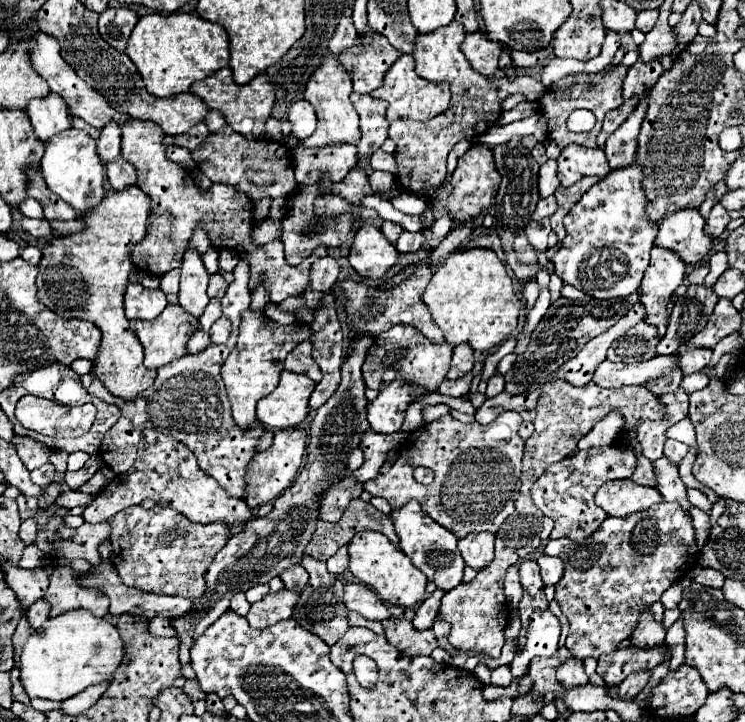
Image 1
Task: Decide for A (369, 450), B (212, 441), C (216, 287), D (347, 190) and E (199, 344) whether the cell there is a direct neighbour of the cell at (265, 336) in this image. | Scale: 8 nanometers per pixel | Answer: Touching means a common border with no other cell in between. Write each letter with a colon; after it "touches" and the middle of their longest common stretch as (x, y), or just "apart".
A: apart
B: touches (223, 380)
C: apart
D: apart
E: apart

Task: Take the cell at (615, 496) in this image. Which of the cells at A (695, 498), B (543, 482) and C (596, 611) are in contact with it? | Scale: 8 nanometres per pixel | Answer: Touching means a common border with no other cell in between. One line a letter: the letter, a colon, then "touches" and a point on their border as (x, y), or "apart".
A: apart
B: touches (600, 487)
C: touches (636, 512)

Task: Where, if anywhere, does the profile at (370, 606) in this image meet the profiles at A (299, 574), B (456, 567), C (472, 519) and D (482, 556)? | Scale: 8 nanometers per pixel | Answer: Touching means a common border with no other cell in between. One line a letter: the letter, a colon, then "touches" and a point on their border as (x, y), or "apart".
A: apart
B: apart
C: apart
D: apart

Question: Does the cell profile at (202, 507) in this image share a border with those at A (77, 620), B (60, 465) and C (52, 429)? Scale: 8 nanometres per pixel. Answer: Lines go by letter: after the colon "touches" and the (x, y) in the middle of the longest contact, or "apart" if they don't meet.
A: apart
B: apart
C: apart

